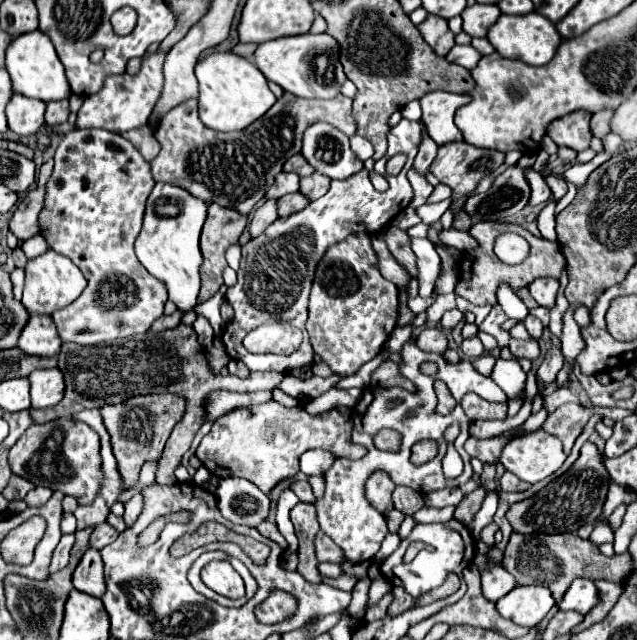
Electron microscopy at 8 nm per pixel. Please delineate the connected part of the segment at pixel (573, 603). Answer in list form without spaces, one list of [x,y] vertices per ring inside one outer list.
[[[574,579],[574,583],[566,591],[564,599],[558,603],[558,609],[564,609],[564,611],[574,609],[574,611],[586,615],[598,603],[600,603],[600,591],[596,589],[596,585],[586,579]]]

